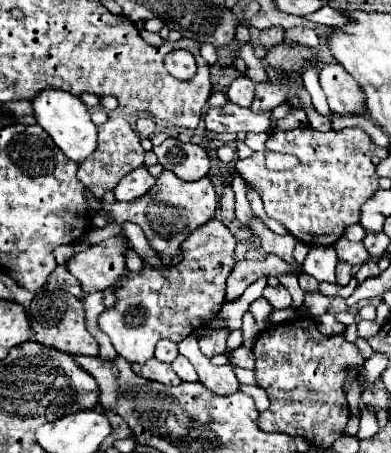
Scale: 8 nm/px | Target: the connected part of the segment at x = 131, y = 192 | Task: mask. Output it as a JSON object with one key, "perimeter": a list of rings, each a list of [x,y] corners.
{"perimeter":[[[142,165],[142,167],[134,169],[134,173],[128,173],[126,177],[122,177],[122,181],[114,189],[114,197],[116,197],[116,201],[138,199],[138,197],[142,197],[154,185],[154,181],[156,179]]]}

